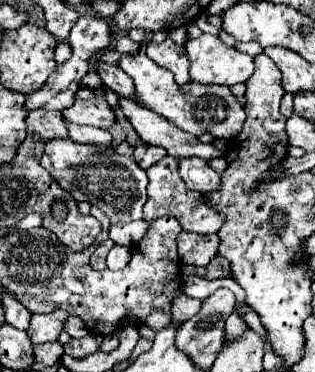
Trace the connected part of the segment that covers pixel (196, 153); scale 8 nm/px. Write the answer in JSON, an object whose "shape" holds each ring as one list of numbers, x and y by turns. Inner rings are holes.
{"shape":[[120,99,120,109,128,117,128,121,134,125,138,135,144,139,144,143,164,147,170,157,176,157,176,159,198,157,198,159,210,161,224,155,214,145,200,143,194,135,180,131,176,125,168,123,164,117,152,113,146,107,140,107,138,103,132,103,130,99]]}

